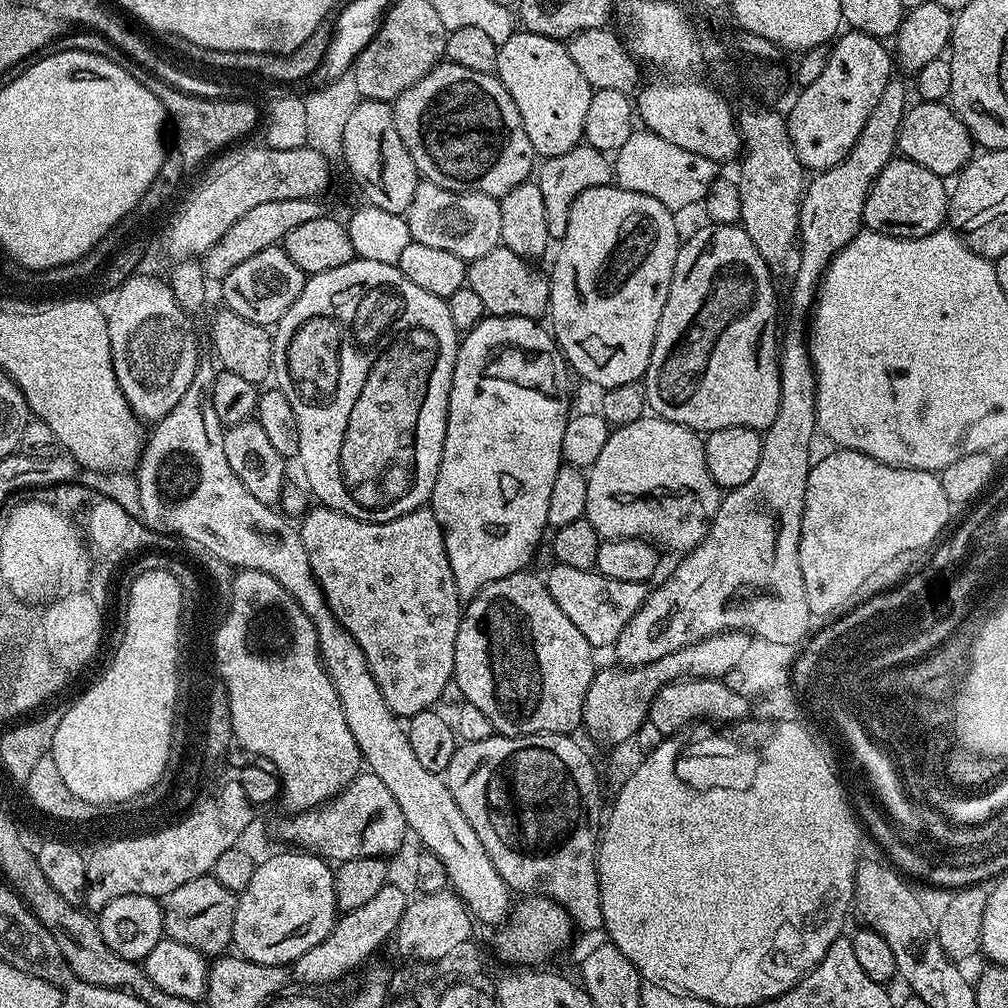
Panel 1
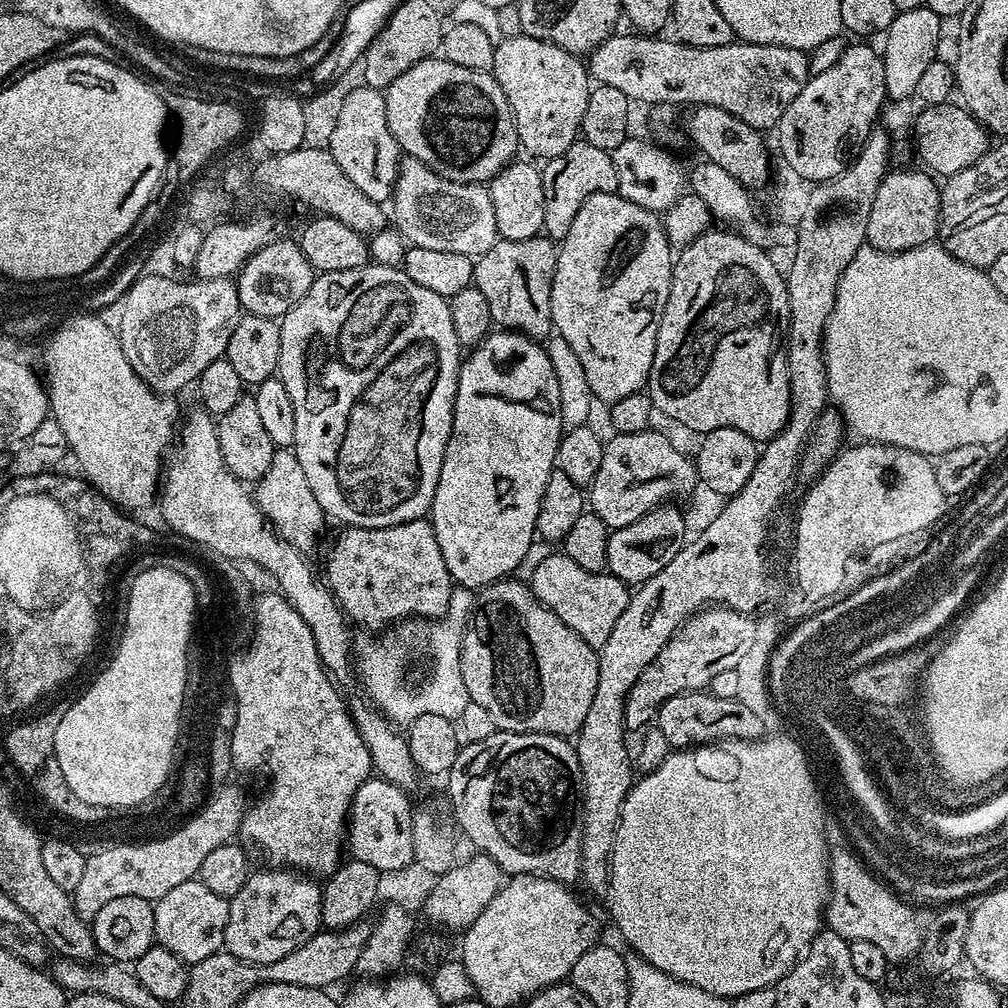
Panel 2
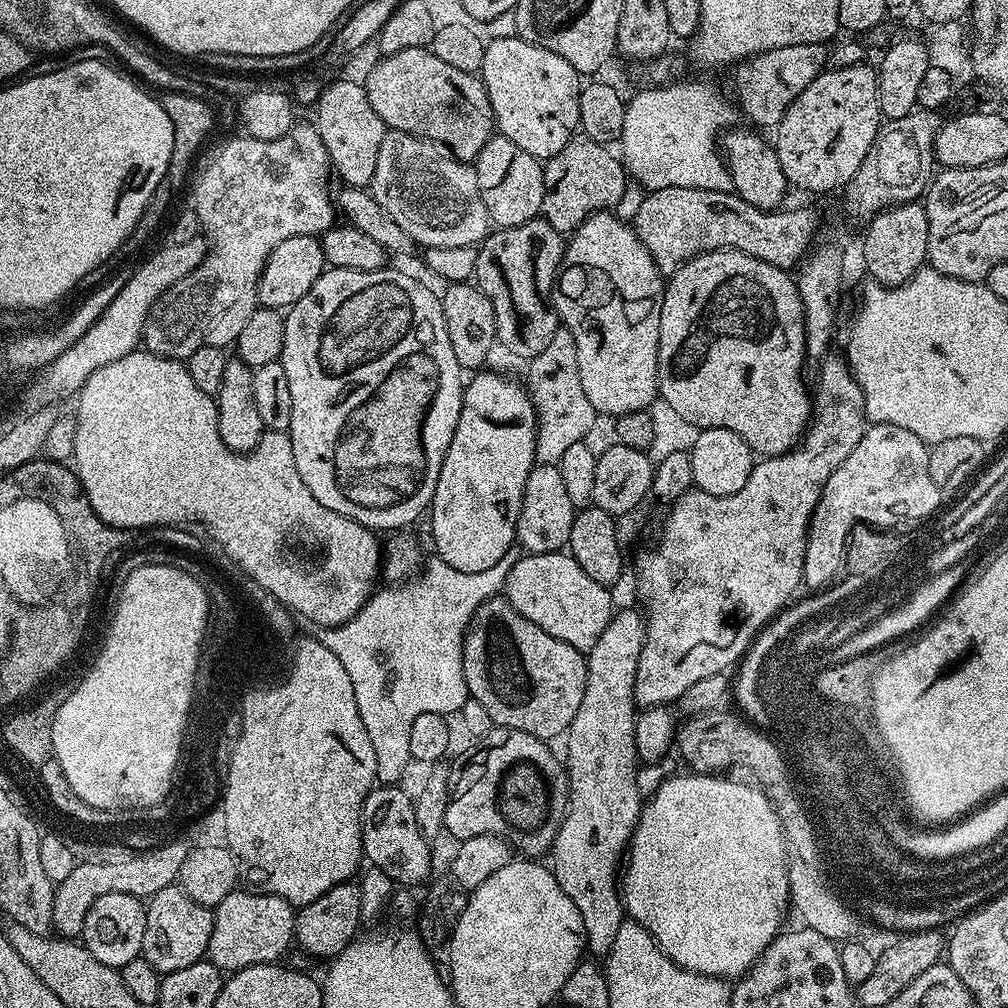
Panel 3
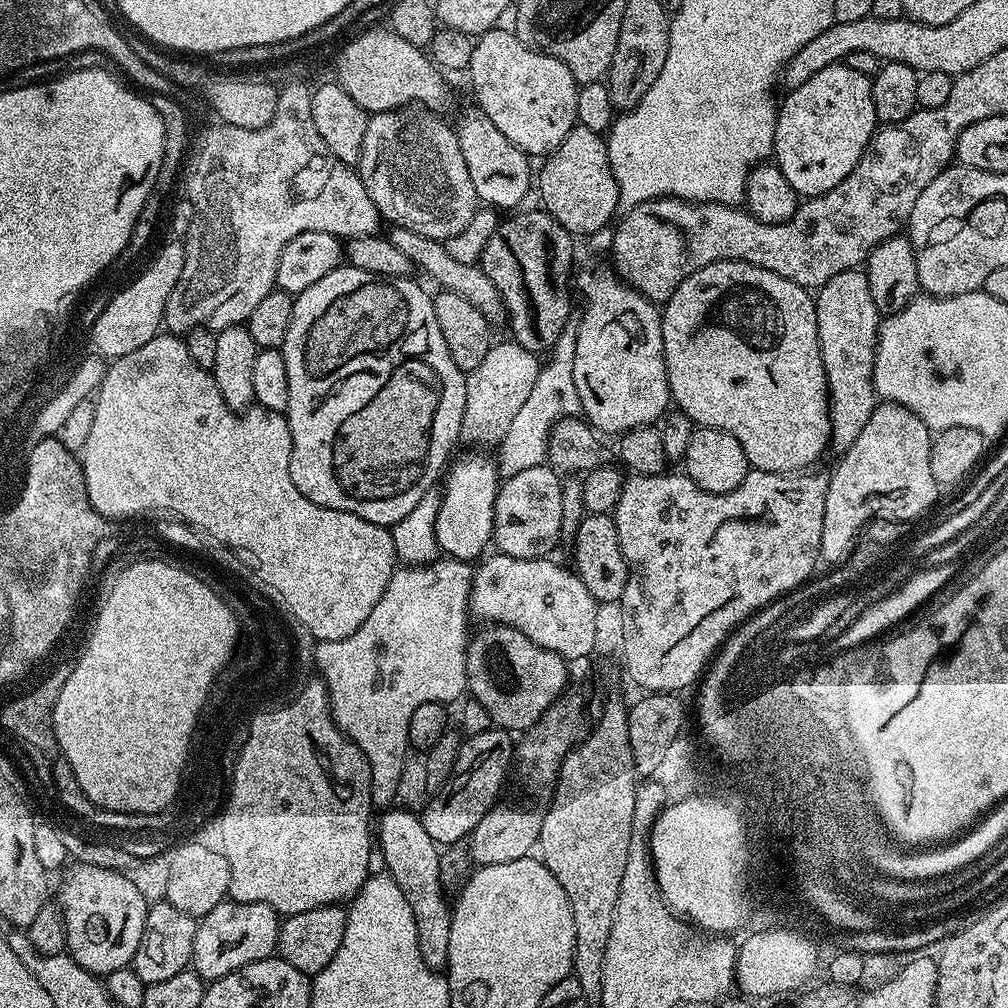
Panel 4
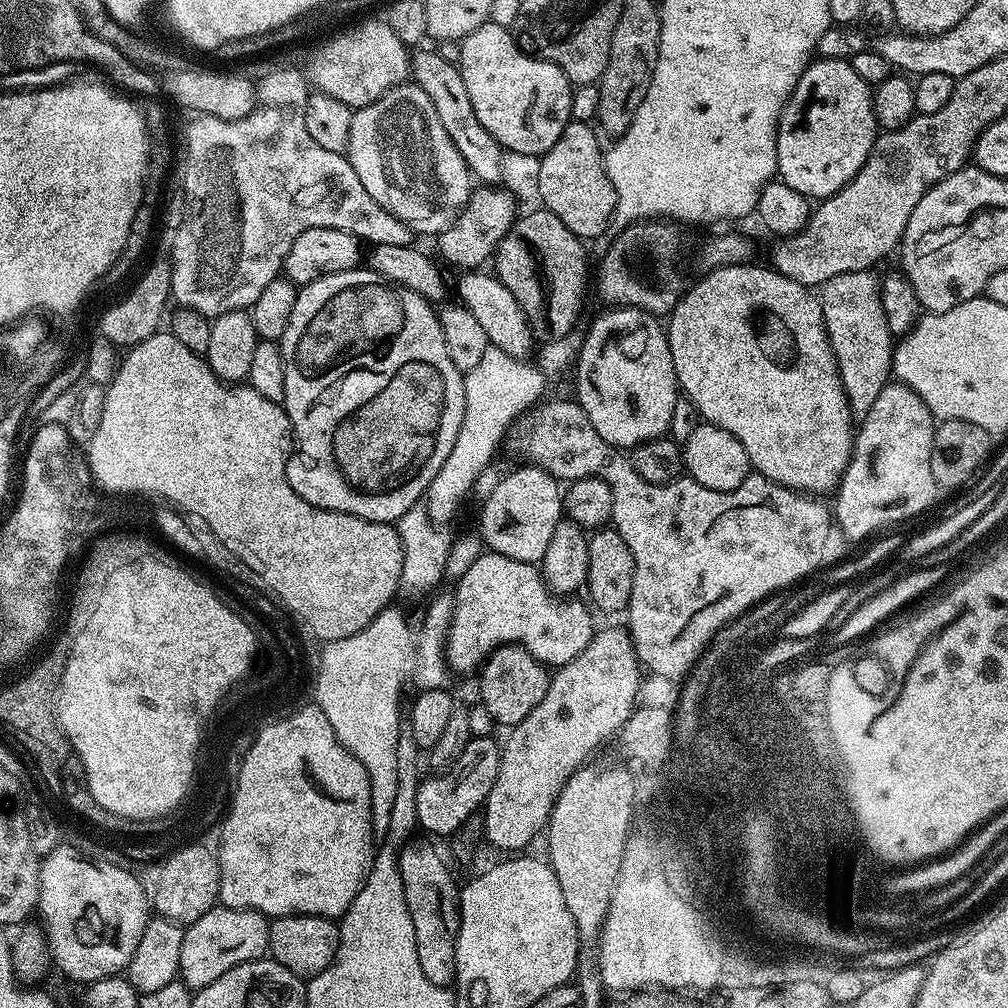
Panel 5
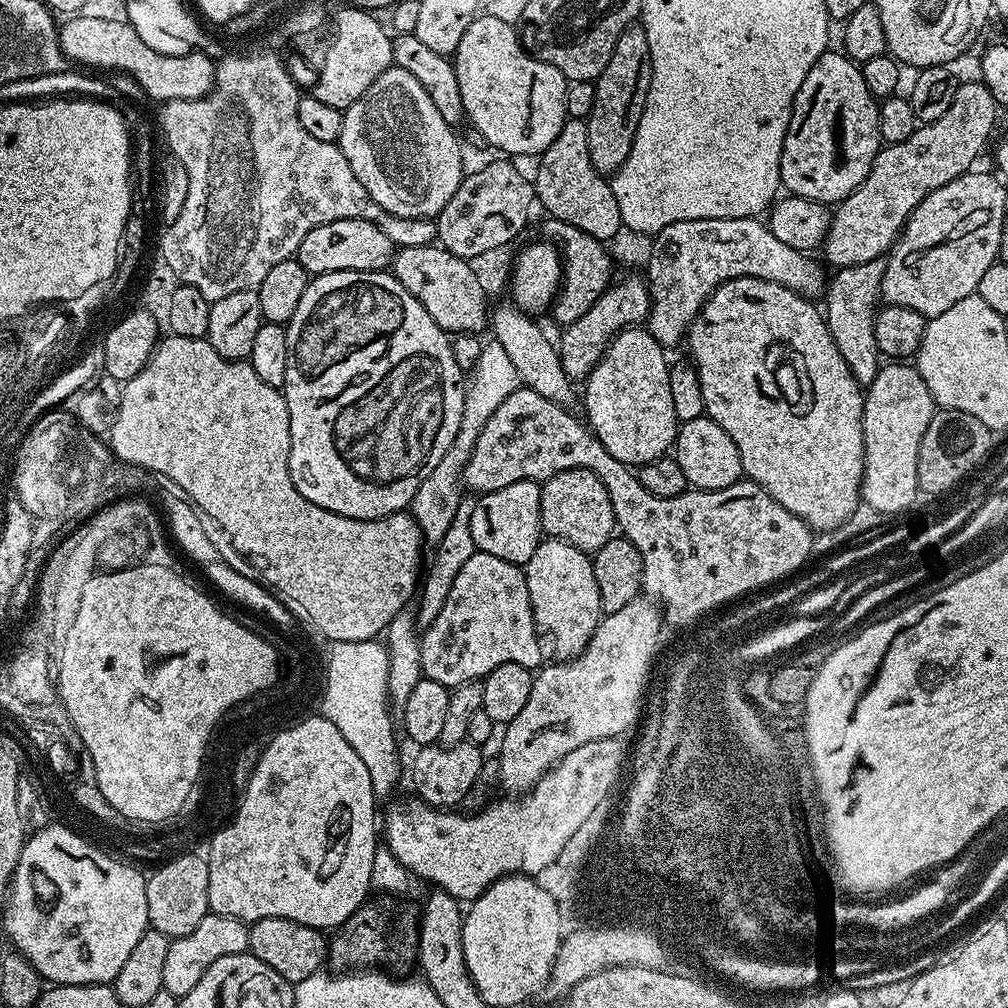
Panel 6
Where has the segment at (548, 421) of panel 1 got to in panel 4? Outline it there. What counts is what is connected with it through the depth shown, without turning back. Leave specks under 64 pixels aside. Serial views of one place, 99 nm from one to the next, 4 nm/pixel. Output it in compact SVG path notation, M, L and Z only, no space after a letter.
M480 450L469 452L472 453L461 460L453 459L443 477L436 537L445 557L472 562L492 540L492 527L496 525L498 475L497 461L491 455L483 456Z

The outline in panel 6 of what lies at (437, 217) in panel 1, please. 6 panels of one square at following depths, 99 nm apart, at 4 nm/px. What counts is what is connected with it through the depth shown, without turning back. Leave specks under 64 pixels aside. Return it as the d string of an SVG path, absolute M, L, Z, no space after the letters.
M395 66L387 68L382 74L378 74L378 78L374 78L374 82L370 82L370 90L366 90L366 94L362 94L362 98L358 98L358 102L343 109L343 113L342 134L338 143L346 162L350 162L350 170L354 170L358 182L362 182L362 186L366 186L366 194L370 194L370 198L374 198L374 202L378 202L378 206L382 206L382 210L386 210L398 218L432 220L439 216L440 211L446 206L446 202L450 202L450 198L454 198L454 190L458 190L458 186L464 181L466 167L464 168L464 156L460 153L460 144L456 141L455 134L452 133L455 132L453 125L448 124L446 118L442 118L442 114L438 114L438 110L434 110L434 102L430 102L430 94L426 94L426 90L422 90L422 82L418 82L418 78L414 78L414 74L410 74L410 70L402 70Z

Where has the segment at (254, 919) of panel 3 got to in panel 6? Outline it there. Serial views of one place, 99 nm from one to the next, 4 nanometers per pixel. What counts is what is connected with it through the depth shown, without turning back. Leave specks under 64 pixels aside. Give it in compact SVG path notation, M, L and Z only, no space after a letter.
M204 916L190 934L182 934L169 939L166 950L166 963L162 969L162 989L174 994L177 998L190 994L194 985L206 974L206 969L218 958L226 958L226 954L242 954L248 951L249 925L243 920L235 920L229 916Z

